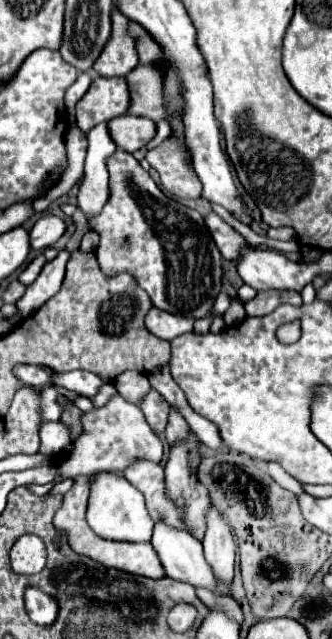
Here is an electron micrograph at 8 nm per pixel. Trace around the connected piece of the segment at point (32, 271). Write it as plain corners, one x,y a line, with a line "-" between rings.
41,253
41,255
37,255
27,267
25,267
25,271
19,275
19,281
21,283
25,283
25,285
29,285
29,283
33,283
35,279
37,279
37,275
41,273
41,269
43,269
43,265
47,263
47,259
45,259
45,255

